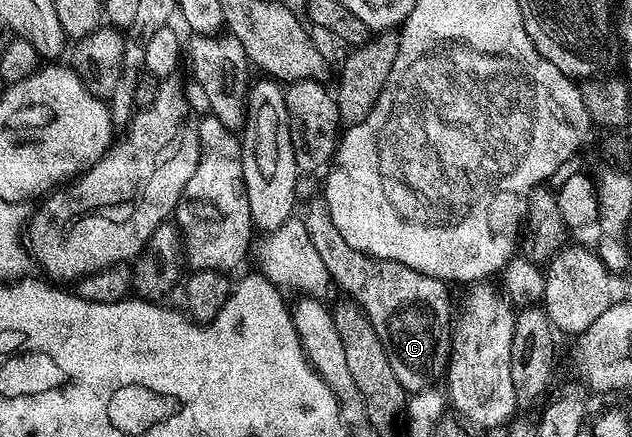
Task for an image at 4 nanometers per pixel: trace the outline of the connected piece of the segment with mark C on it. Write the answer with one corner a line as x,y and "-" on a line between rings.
318,200
302,215
303,226
313,240
313,246
325,263
332,283
344,290
350,301
356,302
369,324
373,324
373,332
381,339
381,348
385,348
385,356
389,356
389,364
397,380
411,394
419,394
422,390
438,387
444,381
447,366
451,363
451,343
453,341
453,306
447,295
448,283
439,278
425,276
405,264
397,264
393,260
381,260
345,244
345,236
337,232
337,224
333,224
333,216
329,216
326,201

